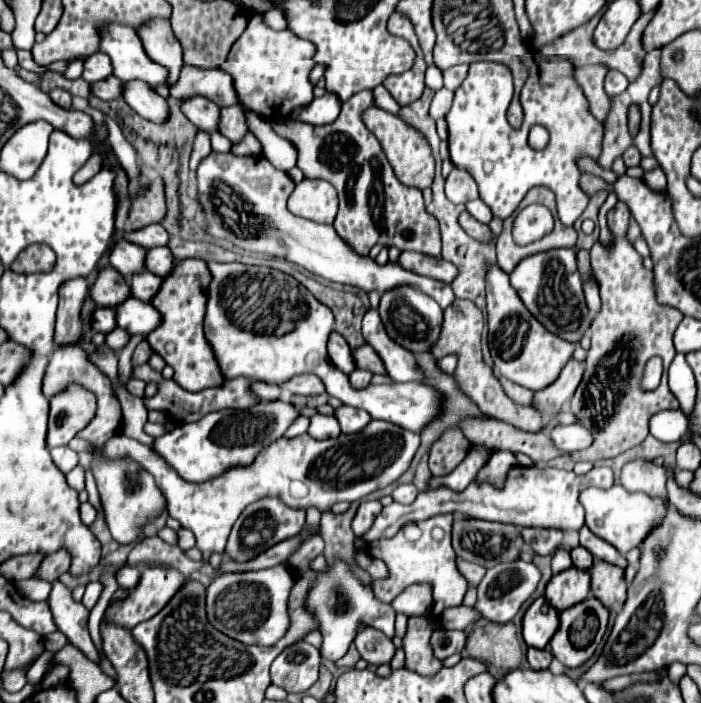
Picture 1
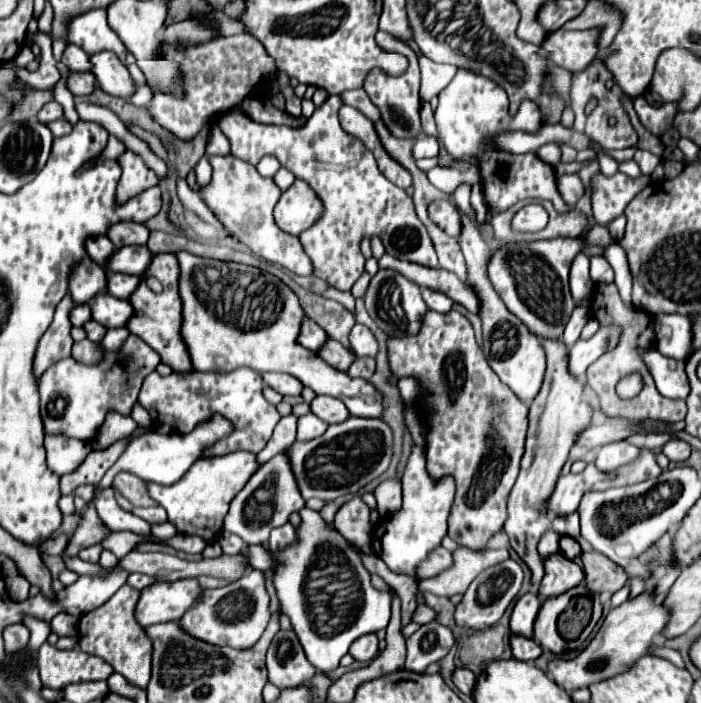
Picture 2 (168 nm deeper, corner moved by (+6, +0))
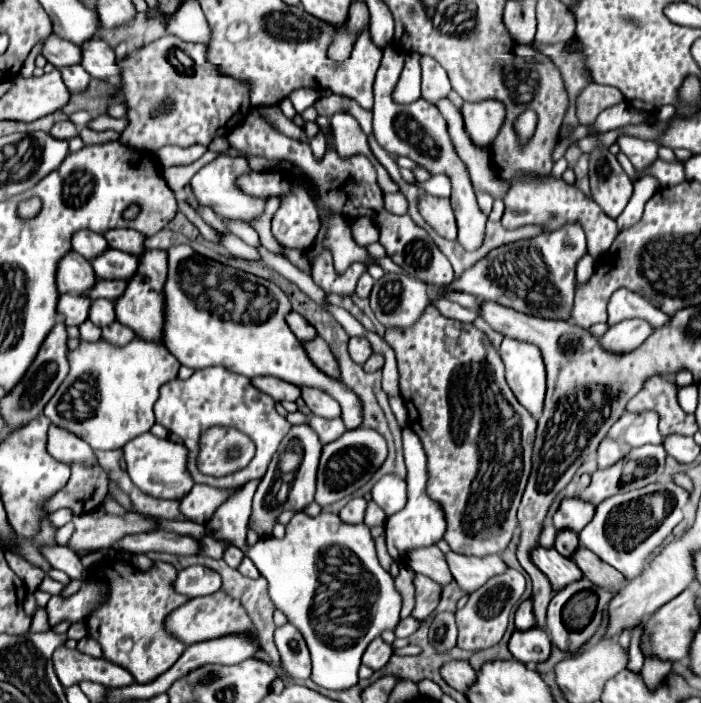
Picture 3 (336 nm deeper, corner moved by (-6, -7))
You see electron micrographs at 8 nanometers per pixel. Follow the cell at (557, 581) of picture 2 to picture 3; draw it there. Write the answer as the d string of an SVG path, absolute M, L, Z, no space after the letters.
M536 546L532 550L532 562L540 568L540 572L544 572L544 576L548 576L548 582L552 584L554 590L560 590L566 584L582 578L580 568L576 568L576 564L570 558L560 556L554 548L548 550Z

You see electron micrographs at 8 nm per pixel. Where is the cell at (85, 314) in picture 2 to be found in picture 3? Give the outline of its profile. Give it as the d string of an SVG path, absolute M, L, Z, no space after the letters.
M60 294L58 298L58 314L64 316L66 326L78 326L88 320L90 298L86 294Z

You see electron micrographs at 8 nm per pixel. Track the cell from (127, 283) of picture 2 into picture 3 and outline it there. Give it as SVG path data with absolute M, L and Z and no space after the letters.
M96 280L96 284L88 290L88 296L92 300L96 298L116 300L124 290L126 290L126 280Z

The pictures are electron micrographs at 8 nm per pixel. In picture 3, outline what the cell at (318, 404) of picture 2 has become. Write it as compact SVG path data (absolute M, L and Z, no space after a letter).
M300 386L300 396L312 414L322 418L340 418L340 404L332 396L328 396L328 392Z

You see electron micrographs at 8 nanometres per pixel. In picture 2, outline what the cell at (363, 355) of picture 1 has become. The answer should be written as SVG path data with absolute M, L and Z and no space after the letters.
M330 339L320 351L318 351L318 355L328 363L328 365L332 365L334 369L340 369L340 371L346 371L350 365L352 365L352 361L356 359L356 355L350 351L350 349L346 349L346 347L342 347L338 341L334 341L334 339Z

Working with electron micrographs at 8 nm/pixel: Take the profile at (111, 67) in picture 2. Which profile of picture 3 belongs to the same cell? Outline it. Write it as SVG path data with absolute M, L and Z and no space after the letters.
M92 38L80 50L84 52L82 68L90 76L100 78L100 80L108 80L108 82L118 82L120 80L120 66L116 64L114 50L104 40Z

